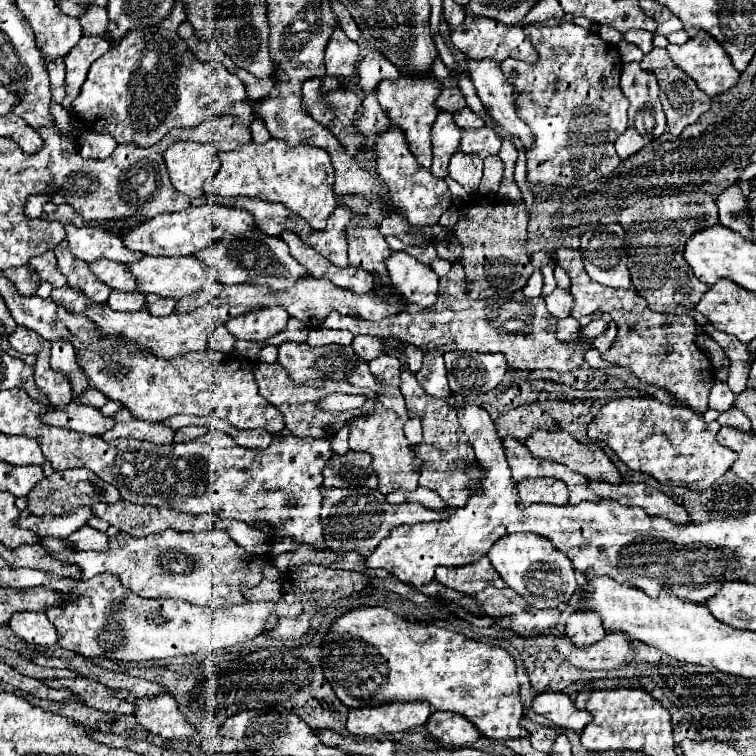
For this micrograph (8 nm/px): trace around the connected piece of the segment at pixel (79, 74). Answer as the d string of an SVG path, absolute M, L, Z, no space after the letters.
M82 36L80 42L72 48L72 52L65 56L65 90L66 96L62 106L80 120L80 114L74 112L72 102L78 98L80 88L84 84L88 70L97 58L106 53L110 48L110 43L106 38L92 38L92 36Z

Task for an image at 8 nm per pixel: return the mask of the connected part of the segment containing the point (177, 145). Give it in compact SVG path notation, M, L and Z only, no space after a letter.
M176 140L164 152L164 162L174 188L192 198L204 194L204 184L218 172L218 150L212 144Z

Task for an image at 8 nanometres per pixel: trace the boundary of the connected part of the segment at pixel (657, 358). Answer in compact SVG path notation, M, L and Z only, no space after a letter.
M558 248L556 264L564 268L564 272L572 280L570 294L574 296L574 308L572 308L574 318L588 316L596 310L614 316L618 333L614 344L604 354L606 360L626 366L640 380L672 392L680 400L680 404L690 406L696 412L704 412L708 408L708 390L714 378L714 366L694 342L696 322L690 314L668 316L662 312L652 312L646 300L636 290L632 288L620 290L620 288L608 288L604 284L596 284L584 270L580 250Z

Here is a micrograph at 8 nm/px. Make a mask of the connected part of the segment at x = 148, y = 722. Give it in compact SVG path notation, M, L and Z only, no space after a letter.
M122 690L116 692L116 696L136 704L138 722L152 734L158 734L168 740L182 740L196 734L196 728L192 728L192 724L188 724L188 718L182 716L172 694L136 698L128 690Z

